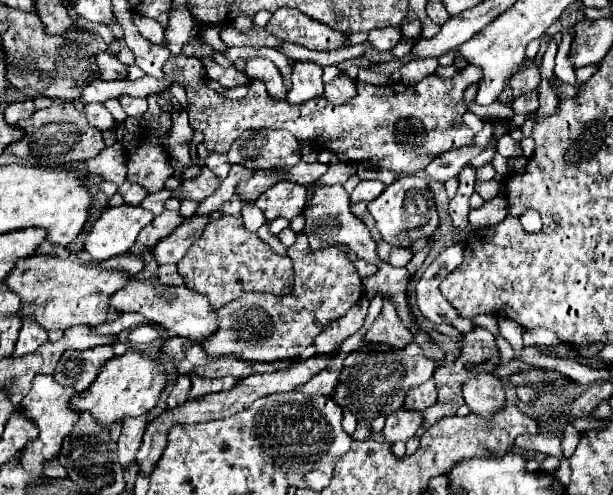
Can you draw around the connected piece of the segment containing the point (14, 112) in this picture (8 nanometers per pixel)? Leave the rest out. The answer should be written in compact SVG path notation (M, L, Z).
M26 100L26 102L14 102L14 104L6 106L4 118L6 118L6 122L8 122L10 126L16 126L16 124L18 124L18 120L30 118L34 112L36 112L34 100Z

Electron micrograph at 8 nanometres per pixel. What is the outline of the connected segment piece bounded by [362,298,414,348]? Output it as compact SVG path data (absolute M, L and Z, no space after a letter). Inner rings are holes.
M384 298L384 308L374 324L368 328L362 344L376 344L388 348L404 348L406 344L414 342L412 332L408 326L402 324L400 316L396 314L396 304L390 298Z

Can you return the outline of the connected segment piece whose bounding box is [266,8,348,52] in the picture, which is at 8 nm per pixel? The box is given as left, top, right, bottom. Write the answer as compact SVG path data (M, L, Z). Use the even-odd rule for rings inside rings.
M294 8L276 10L274 20L270 26L266 26L266 30L274 34L278 40L288 40L308 50L332 52L348 46L346 34L340 34L338 30L332 30L330 26L316 22L314 18L308 18L306 14ZM270 28L274 28L274 32L270 32Z

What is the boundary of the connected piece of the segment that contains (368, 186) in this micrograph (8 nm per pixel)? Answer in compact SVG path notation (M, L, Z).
M362 180L356 188L354 188L354 192L352 192L352 196L350 198L351 202L357 203L361 200L361 198L370 198L371 201L378 197L378 194L382 192L386 188L386 184L384 182L380 182L380 180Z

